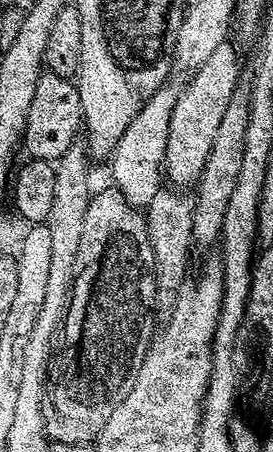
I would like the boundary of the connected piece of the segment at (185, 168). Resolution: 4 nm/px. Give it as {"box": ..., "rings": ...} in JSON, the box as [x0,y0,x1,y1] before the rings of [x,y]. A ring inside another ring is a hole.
{"box":[164,40,240,187],"rings":[[[227,40],[220,48],[212,51],[212,56],[204,60],[198,69],[189,75],[190,83],[181,87],[176,108],[172,110],[172,124],[168,126],[168,148],[164,174],[170,178],[175,187],[193,187],[197,183],[200,172],[204,172],[204,160],[208,160],[208,152],[212,152],[212,140],[220,129],[220,119],[228,109],[228,100],[232,100],[232,92],[240,85],[238,78],[238,54],[234,51],[235,43]]]}

